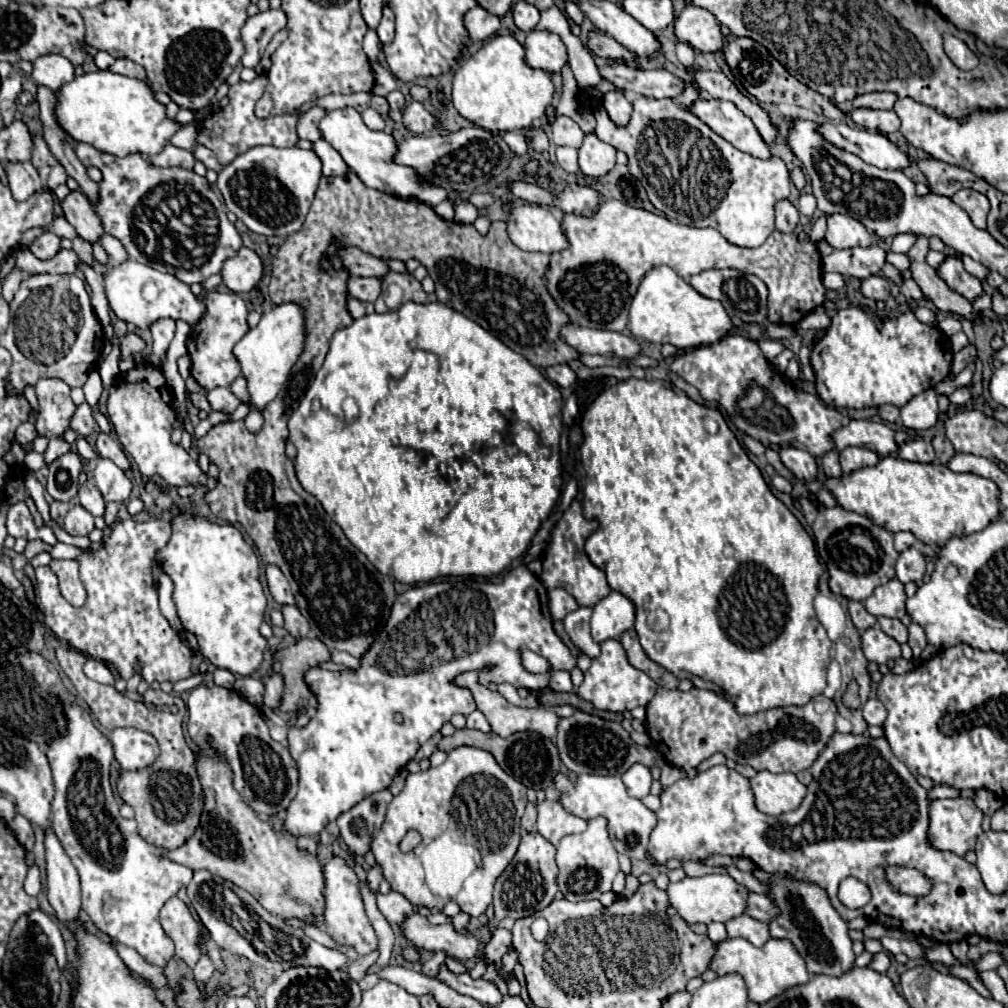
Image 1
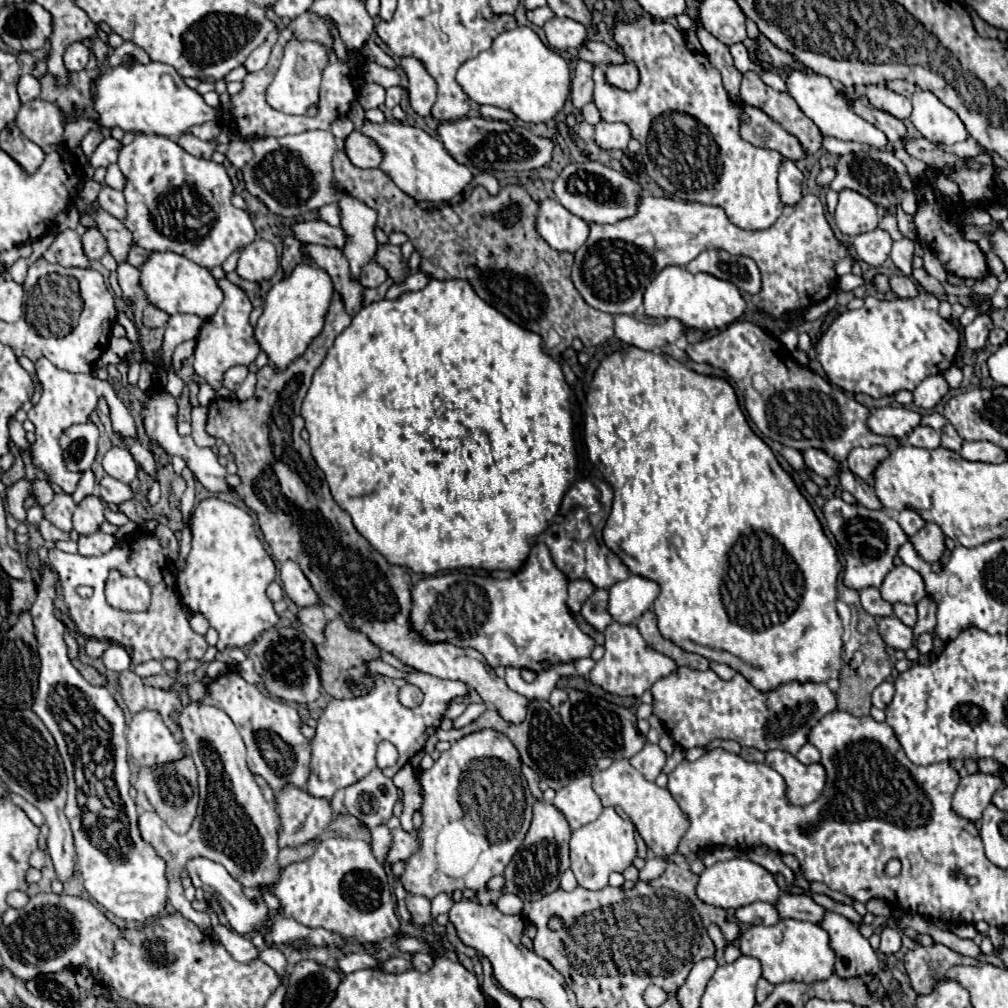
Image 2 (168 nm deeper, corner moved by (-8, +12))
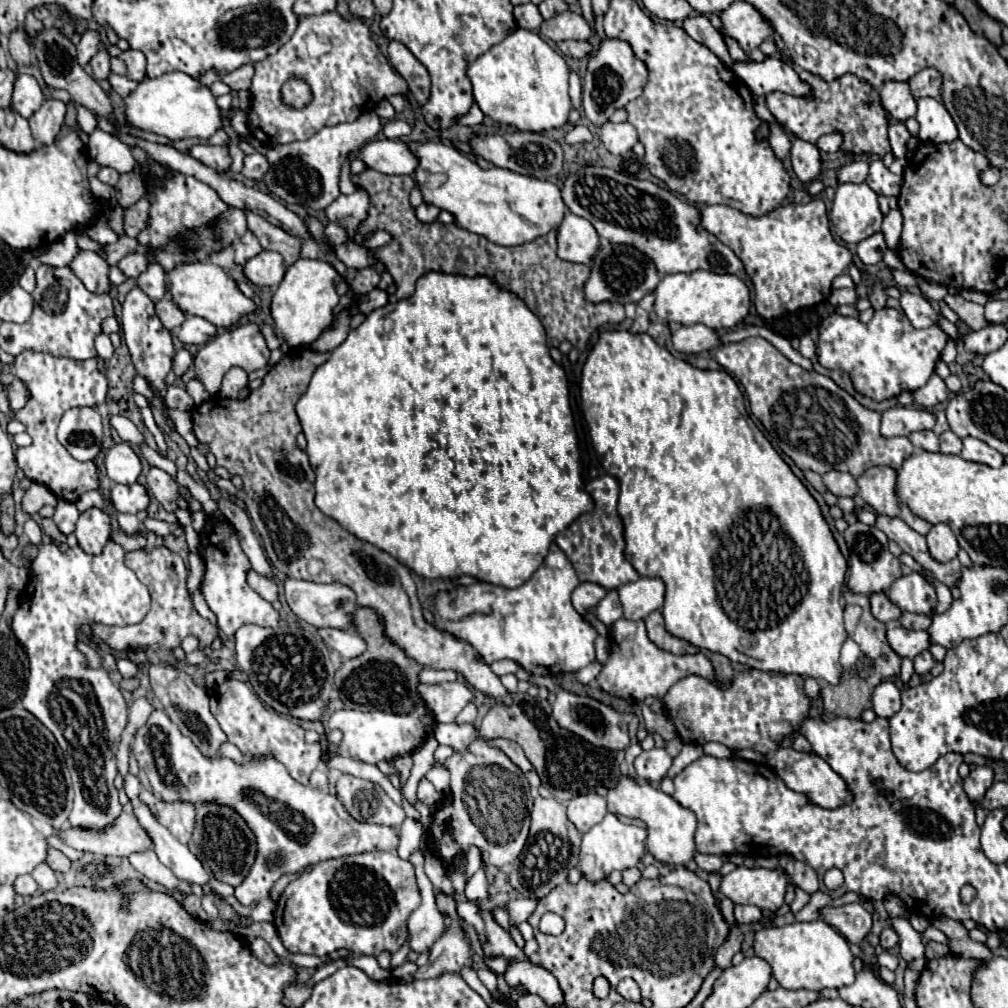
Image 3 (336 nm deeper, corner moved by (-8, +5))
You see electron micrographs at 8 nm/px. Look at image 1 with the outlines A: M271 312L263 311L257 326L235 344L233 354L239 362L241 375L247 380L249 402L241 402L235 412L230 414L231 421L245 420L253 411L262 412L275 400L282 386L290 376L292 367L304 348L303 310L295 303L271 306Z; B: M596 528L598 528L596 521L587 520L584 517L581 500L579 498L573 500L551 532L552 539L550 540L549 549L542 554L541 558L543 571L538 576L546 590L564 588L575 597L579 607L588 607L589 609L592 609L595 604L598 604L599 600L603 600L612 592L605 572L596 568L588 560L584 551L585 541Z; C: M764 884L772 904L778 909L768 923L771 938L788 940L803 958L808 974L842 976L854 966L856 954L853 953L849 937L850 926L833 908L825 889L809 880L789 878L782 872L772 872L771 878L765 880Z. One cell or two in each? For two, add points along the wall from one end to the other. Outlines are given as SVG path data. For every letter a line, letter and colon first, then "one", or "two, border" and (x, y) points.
A: one
B: one
C: one

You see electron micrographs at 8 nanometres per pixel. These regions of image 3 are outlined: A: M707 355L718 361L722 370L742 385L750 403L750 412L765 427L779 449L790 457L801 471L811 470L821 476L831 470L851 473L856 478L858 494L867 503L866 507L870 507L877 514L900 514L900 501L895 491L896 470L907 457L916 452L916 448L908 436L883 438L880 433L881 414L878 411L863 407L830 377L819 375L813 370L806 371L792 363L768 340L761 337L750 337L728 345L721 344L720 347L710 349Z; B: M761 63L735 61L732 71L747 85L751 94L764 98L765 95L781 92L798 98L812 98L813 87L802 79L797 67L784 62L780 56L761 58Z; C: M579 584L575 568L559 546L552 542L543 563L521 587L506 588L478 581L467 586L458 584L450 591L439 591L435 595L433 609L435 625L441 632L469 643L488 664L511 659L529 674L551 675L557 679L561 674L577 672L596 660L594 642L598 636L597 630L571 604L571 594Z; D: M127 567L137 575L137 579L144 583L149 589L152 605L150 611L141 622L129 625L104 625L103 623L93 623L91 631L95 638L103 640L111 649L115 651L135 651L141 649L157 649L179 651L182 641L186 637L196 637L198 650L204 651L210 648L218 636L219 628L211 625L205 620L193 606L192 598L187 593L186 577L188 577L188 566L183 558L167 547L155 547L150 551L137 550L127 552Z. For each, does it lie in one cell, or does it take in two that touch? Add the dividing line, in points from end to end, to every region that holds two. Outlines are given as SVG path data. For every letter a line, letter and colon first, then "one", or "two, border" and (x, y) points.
A: two, border (896, 469), (887, 464), (875, 464), (869, 466), (855, 477)
B: one
C: one
D: one

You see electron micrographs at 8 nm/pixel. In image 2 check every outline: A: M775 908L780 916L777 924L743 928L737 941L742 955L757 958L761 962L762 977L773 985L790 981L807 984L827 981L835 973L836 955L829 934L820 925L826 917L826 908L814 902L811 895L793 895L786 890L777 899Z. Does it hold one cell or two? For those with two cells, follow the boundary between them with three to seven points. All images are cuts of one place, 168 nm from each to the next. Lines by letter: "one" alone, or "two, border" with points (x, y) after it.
A: two, border (780, 919), (791, 917), (819, 924)

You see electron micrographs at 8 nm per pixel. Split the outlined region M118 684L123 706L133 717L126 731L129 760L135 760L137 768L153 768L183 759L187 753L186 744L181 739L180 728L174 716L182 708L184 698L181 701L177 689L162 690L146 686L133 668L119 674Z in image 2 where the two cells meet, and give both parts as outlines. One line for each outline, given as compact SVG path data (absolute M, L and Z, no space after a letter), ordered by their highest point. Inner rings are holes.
M133 668L124 670L119 674L118 684L120 694L124 701L124 708L131 715L142 712L143 710L154 710L161 714L167 726L172 730L172 734L179 739L179 743L186 747L180 735L179 725L176 724L175 714L179 713L184 703L177 694L177 689L162 690L153 688L142 683L142 678L139 677Z
M143 710L132 717L126 738L129 760L135 760L137 768L163 766L186 756L185 747L172 734L159 712Z

